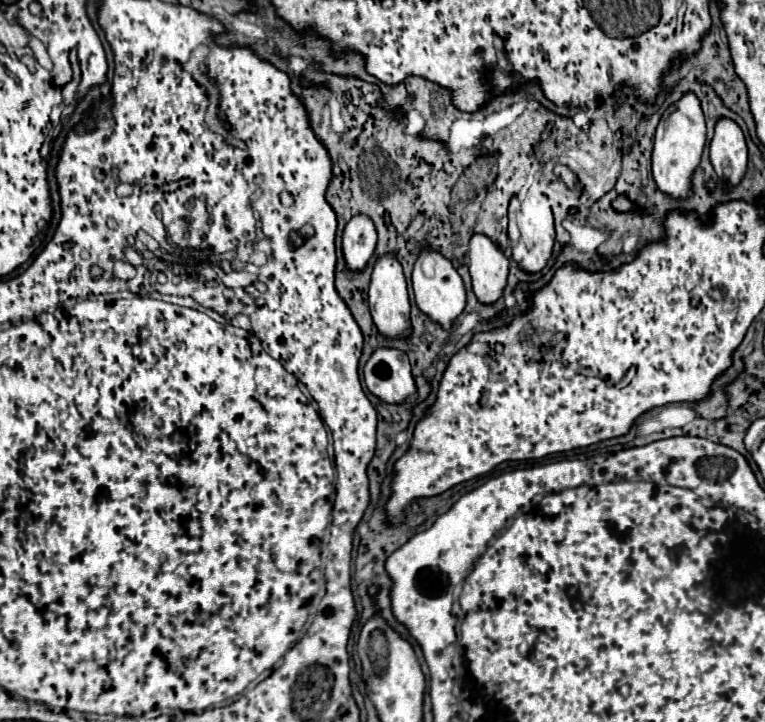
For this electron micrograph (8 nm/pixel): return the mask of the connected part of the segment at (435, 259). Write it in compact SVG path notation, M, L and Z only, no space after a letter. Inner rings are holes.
M424 245L412 271L412 283L414 283L414 295L416 305L422 313L426 313L432 321L440 323L444 329L452 325L452 321L462 313L466 305L466 291L460 273L452 265L450 259L446 259L442 253L434 251L430 245Z

